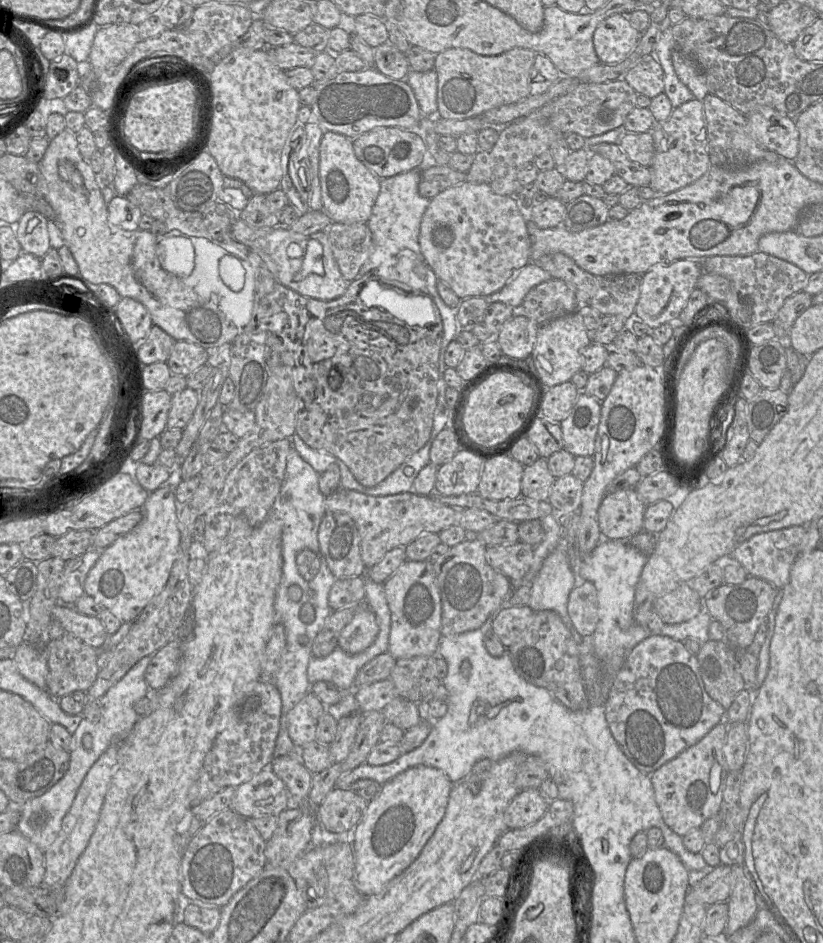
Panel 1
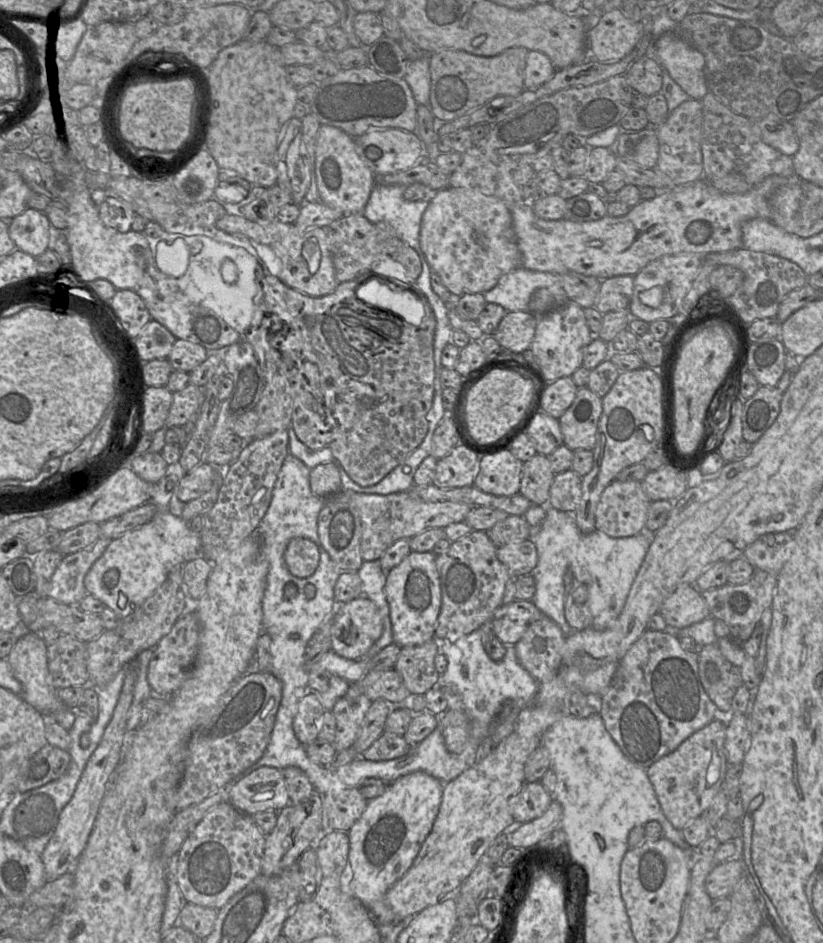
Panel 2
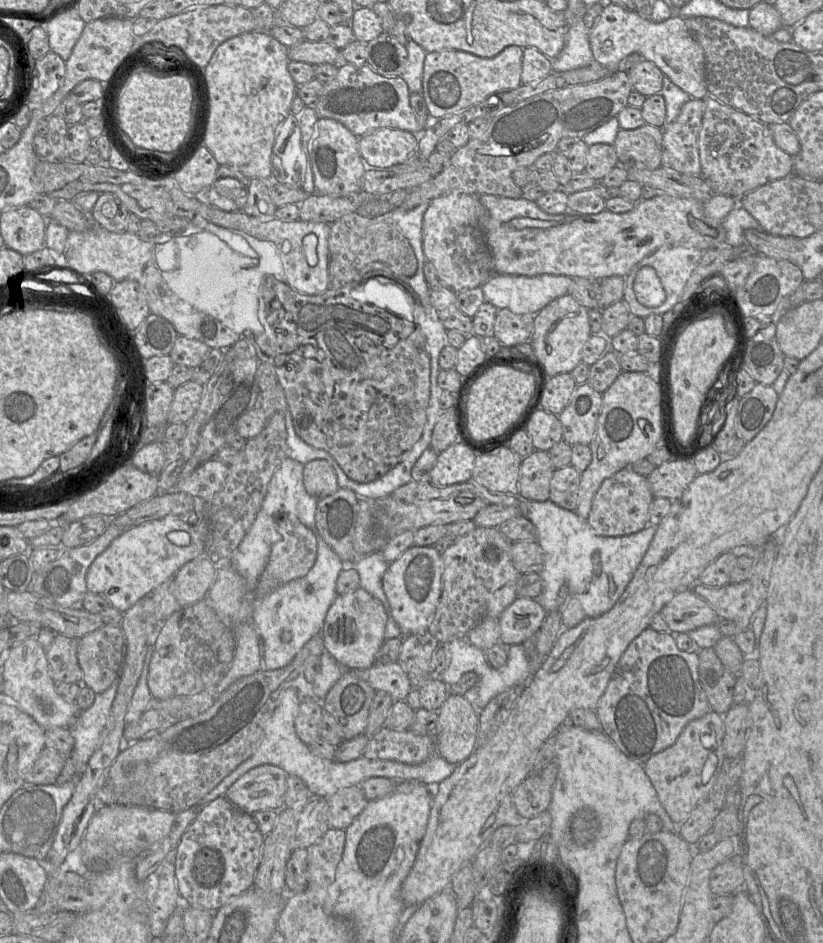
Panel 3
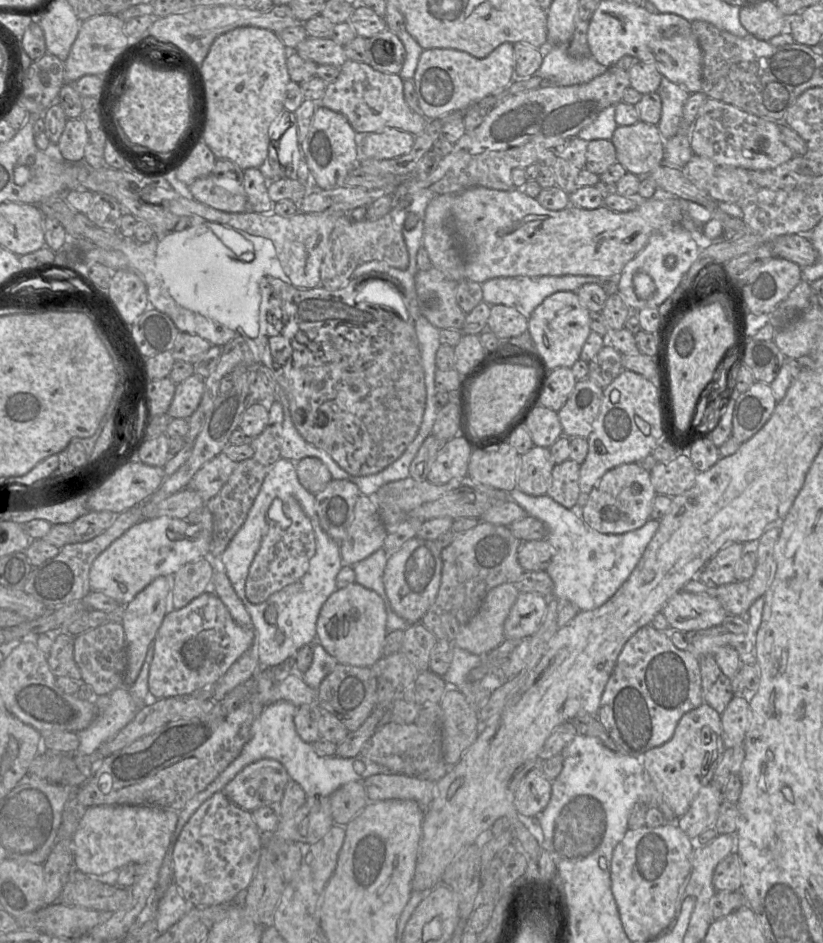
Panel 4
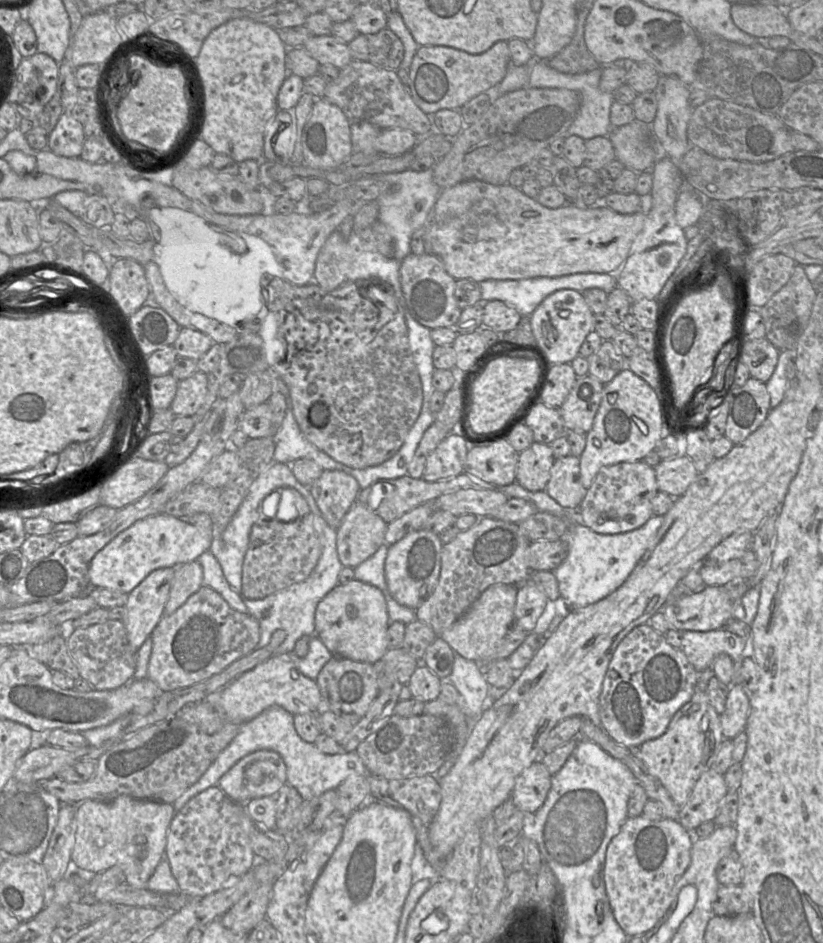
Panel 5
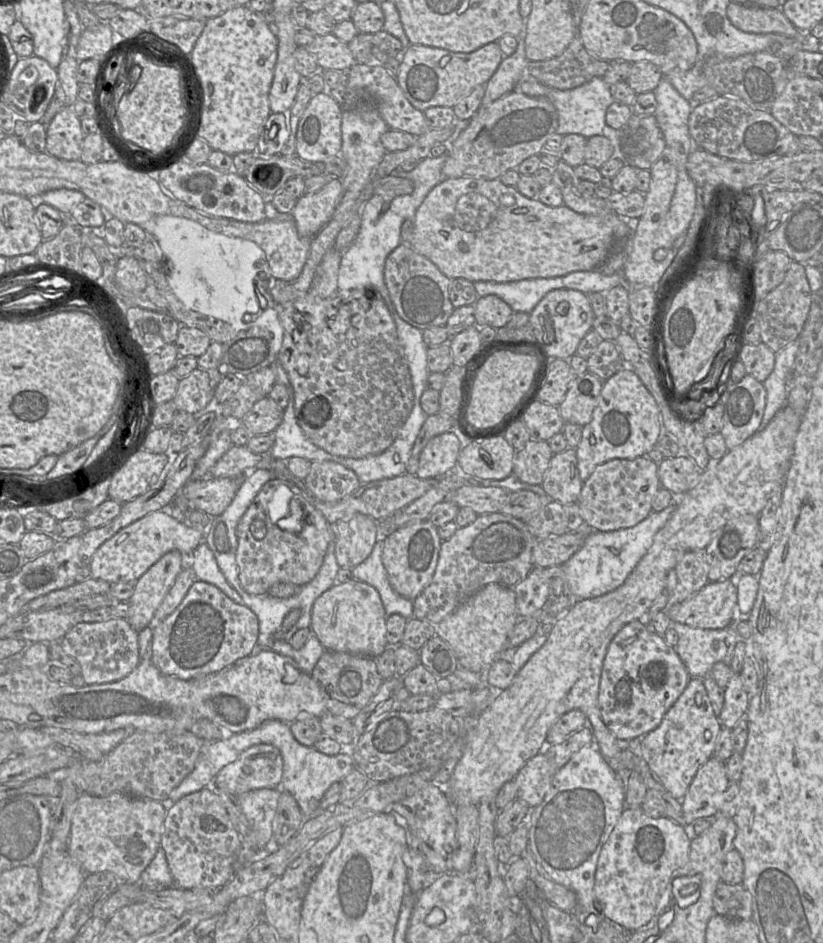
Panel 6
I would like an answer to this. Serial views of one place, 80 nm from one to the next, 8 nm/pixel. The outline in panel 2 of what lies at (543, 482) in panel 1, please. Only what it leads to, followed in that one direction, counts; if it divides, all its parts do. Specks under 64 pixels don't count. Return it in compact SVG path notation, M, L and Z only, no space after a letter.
M537 453L523 462L520 494L533 505L547 506L555 473L547 456Z

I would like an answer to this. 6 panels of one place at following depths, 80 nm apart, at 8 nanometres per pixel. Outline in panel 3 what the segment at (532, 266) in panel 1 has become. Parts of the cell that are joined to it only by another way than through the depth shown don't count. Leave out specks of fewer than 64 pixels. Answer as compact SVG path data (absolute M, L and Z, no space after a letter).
M494 274L482 285L484 300L497 309L509 309L516 314L536 315L556 298L568 294L573 278L566 275L523 276Z

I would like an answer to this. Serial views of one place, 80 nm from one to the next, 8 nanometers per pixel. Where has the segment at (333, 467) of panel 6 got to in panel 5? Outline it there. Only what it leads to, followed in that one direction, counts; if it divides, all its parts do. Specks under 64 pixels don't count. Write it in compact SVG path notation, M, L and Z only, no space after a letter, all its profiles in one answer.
M323 470L309 490L327 524L337 529L357 500L361 487L357 480L340 470Z

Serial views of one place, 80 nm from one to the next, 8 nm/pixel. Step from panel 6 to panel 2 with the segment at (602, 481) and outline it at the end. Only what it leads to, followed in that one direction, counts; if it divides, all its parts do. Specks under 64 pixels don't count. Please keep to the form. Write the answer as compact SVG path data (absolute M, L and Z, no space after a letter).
M615 479L601 494L595 514L596 530L612 538L644 532L650 502L640 481Z

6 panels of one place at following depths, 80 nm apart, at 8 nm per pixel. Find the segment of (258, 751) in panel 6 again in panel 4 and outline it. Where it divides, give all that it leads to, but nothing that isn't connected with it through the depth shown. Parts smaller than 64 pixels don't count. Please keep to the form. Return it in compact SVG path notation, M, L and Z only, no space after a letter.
M261 759L245 766L222 792L234 804L247 811L277 806L289 776L285 767L273 759Z

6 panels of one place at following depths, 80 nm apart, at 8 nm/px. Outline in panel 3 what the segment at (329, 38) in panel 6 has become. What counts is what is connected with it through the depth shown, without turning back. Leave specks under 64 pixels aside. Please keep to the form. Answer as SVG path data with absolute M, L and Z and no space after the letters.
M306 39L288 48L288 58L292 61L306 62L311 65L329 63L338 68L346 63L342 58L341 50L329 41L314 42Z

